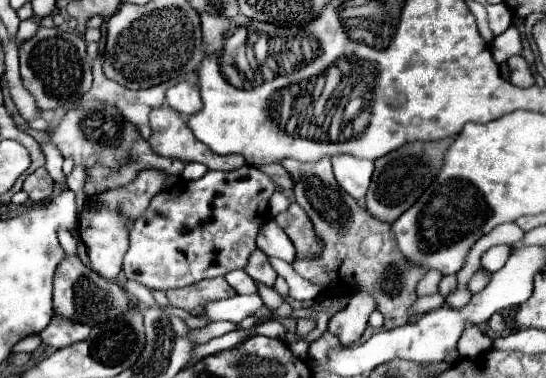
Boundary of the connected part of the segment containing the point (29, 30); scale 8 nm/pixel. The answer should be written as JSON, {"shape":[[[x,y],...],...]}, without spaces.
{"shape":[[[35,16],[23,20],[21,26],[19,26],[19,32],[17,32],[17,44],[29,40],[37,32],[37,28],[39,28],[39,20],[35,20]]]}

